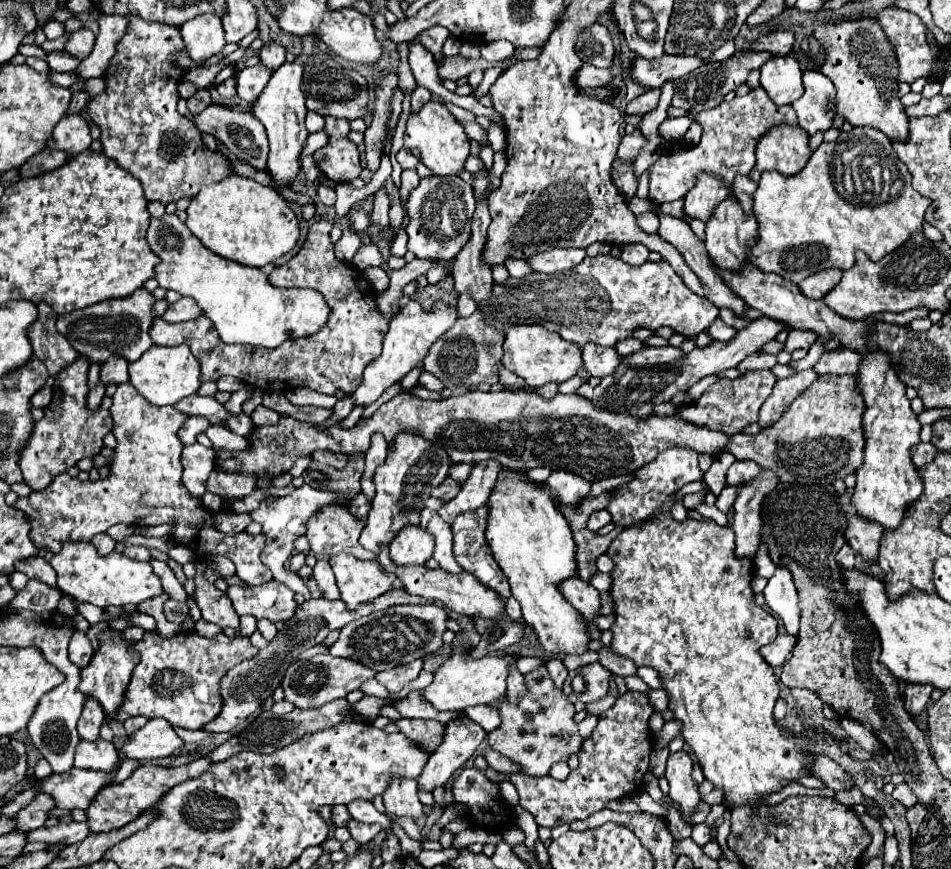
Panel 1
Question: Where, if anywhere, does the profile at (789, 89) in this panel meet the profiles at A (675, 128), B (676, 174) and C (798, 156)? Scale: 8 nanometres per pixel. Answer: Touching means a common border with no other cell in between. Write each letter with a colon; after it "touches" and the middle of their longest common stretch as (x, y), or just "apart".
A: apart
B: touches (772, 100)
C: apart

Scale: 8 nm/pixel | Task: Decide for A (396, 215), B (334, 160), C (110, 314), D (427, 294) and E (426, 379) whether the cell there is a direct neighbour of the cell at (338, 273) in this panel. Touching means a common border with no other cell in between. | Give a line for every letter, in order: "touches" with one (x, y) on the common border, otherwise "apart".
A: apart
B: apart
C: touches (148, 332)
D: apart
E: apart

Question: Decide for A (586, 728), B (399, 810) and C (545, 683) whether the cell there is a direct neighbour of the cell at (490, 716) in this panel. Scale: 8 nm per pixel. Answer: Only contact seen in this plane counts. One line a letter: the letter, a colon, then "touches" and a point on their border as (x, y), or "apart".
A: apart
B: apart
C: touches (498, 716)

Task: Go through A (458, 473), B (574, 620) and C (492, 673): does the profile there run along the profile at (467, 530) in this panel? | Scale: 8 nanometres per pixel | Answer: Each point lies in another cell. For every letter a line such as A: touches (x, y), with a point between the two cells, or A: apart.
A: apart
B: touches (492, 553)
C: apart

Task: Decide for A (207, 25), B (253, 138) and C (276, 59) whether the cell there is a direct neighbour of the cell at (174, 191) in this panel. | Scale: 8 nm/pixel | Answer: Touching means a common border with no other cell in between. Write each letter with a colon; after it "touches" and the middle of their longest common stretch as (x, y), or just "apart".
A: touches (183, 40)
B: touches (196, 127)
C: apart

